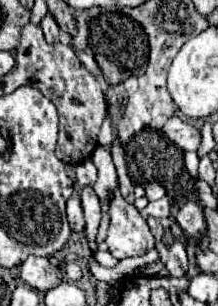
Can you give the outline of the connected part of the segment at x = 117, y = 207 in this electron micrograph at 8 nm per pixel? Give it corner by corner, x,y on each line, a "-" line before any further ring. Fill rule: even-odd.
115,192
111,198
109,214
111,224
105,242
117,260
143,256
155,246
155,238
145,218
133,204
127,204
119,192

